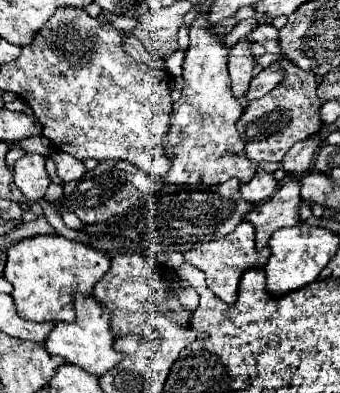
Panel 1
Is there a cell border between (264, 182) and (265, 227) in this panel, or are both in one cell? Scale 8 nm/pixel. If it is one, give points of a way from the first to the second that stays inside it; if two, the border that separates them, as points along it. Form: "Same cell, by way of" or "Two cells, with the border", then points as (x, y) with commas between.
Two cells, with the border (258, 205), (259, 203), (263, 203), (263, 201), (266, 201), (268, 198), (271, 198), (275, 194), (277, 187), (280, 185), (280, 182)

